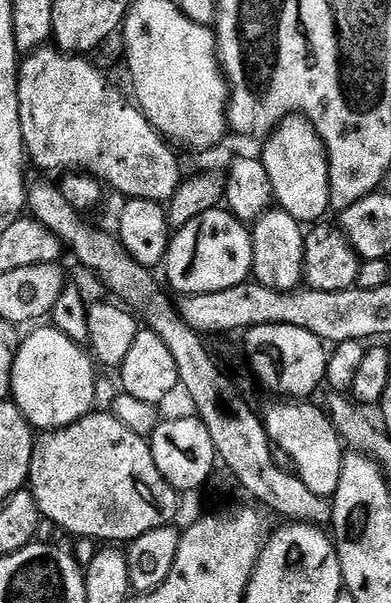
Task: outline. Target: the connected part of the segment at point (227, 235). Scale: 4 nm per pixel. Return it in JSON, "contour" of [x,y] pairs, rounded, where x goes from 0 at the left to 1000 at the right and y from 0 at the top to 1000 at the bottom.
{"contour":[[[581,345],[532,347],[504,365],[476,370],[437,388],[430,401],[425,448],[430,466],[460,489],[527,489],[627,471],[645,453],[645,388],[637,375],[596,360]]]}

